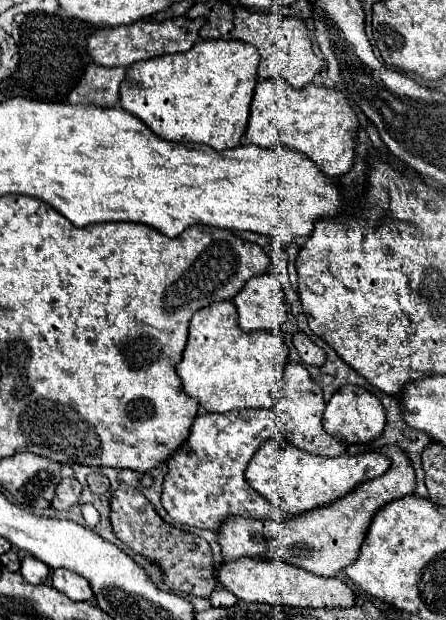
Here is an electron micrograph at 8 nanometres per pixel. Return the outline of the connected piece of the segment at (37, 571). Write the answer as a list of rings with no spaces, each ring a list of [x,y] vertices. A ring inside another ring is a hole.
[[[25,556],[21,560],[21,568],[19,568],[21,576],[29,582],[29,584],[43,584],[49,576],[49,566],[45,562],[39,562],[37,558]]]

